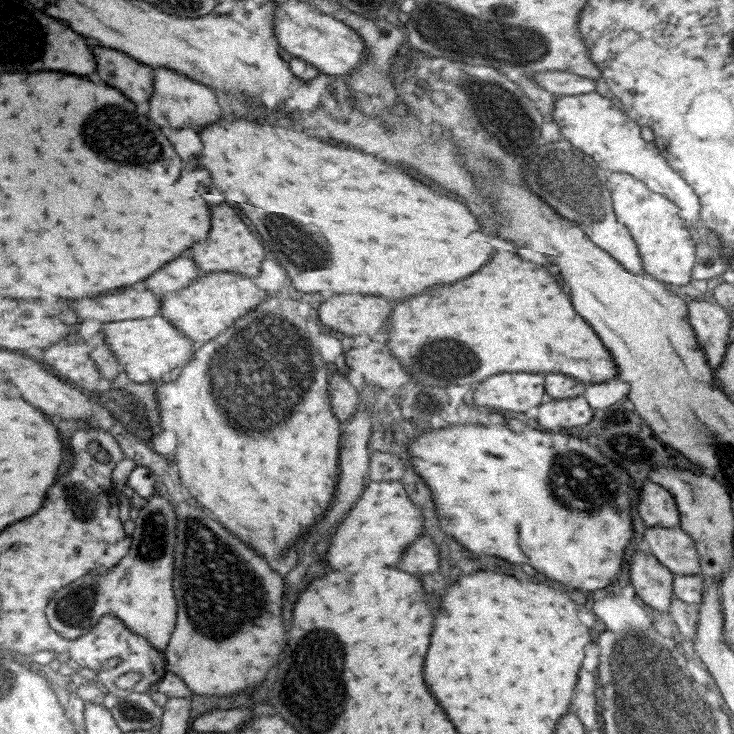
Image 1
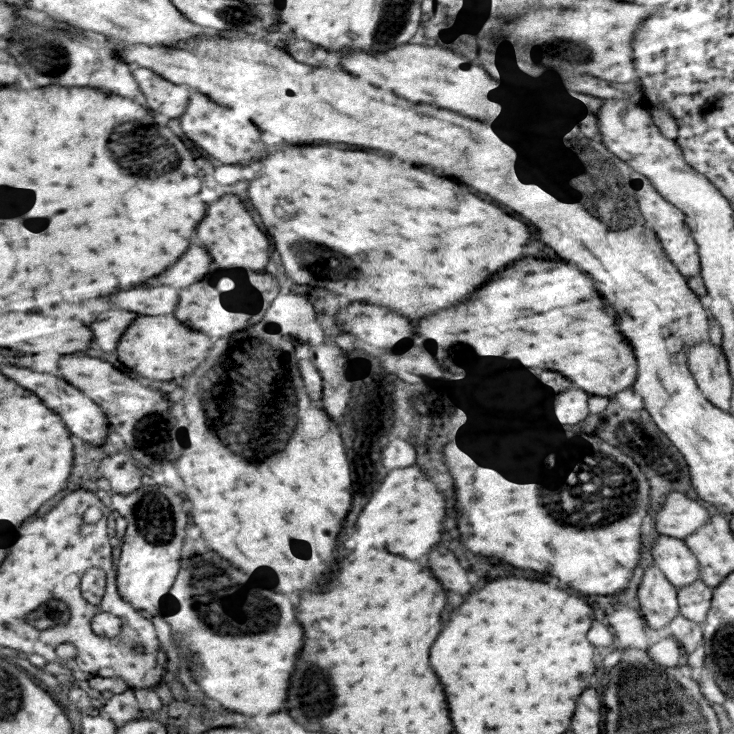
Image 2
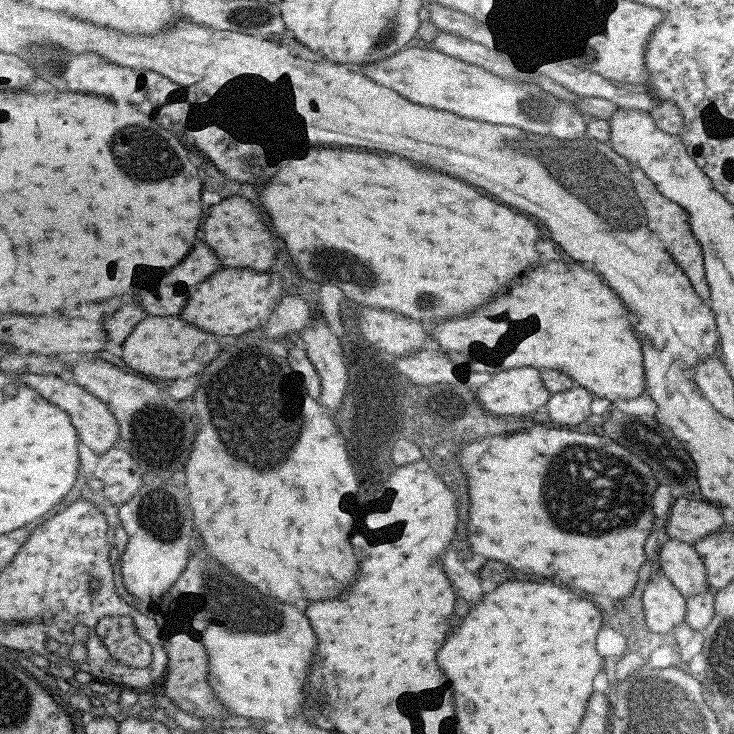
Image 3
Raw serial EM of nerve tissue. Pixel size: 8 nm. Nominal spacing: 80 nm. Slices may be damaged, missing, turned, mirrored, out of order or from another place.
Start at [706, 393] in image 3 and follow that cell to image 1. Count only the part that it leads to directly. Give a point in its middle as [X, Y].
[710, 321]

